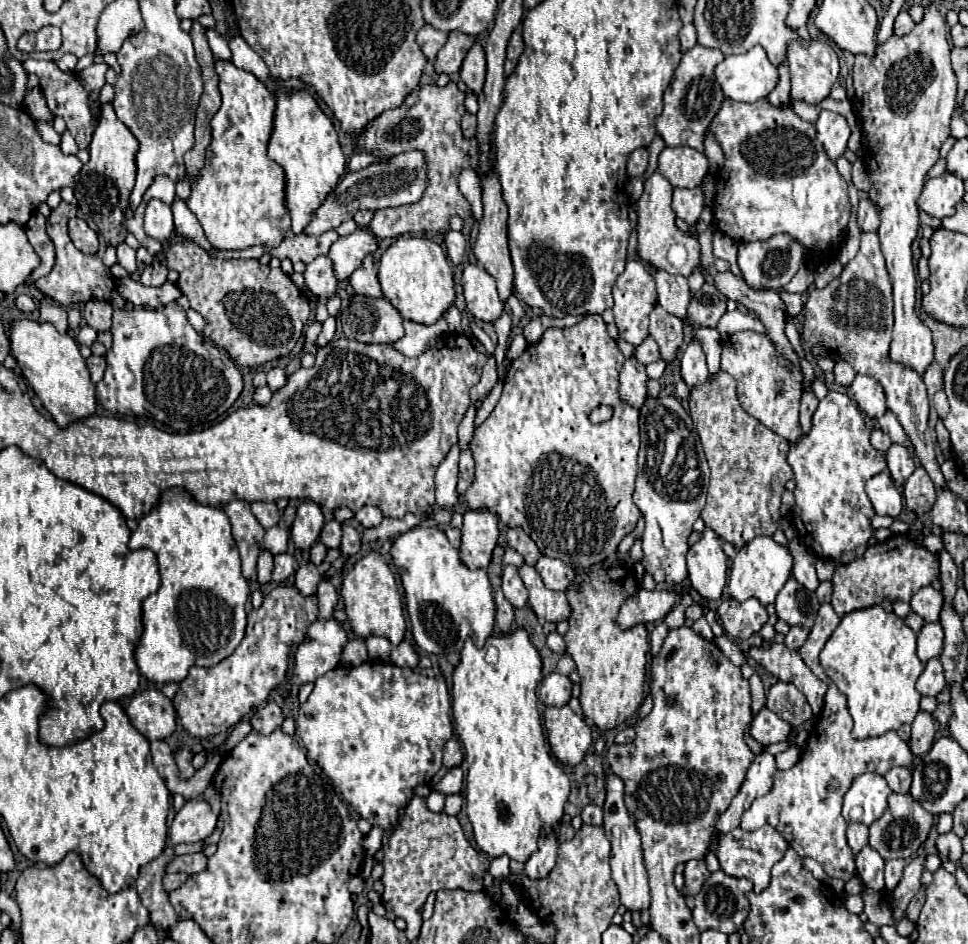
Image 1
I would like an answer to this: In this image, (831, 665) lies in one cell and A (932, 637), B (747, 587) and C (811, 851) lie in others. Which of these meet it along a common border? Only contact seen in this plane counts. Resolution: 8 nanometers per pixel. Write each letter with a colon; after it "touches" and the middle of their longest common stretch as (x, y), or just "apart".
A: touches (915, 651)
B: apart
C: touches (852, 716)

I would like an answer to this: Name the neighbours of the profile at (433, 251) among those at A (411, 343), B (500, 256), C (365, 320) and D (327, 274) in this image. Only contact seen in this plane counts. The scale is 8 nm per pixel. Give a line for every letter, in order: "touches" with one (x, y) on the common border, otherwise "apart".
A: touches (422, 324)
B: apart
C: touches (394, 306)
D: apart

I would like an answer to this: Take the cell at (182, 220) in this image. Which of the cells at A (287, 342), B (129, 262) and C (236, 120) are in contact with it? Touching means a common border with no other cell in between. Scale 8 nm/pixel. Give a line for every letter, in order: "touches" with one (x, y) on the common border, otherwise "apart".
A: touches (194, 241)
B: apart
C: touches (199, 223)

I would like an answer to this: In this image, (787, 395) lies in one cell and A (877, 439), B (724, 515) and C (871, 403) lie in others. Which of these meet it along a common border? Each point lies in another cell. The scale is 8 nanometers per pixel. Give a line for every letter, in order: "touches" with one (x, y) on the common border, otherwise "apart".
A: apart
B: touches (748, 412)
C: apart

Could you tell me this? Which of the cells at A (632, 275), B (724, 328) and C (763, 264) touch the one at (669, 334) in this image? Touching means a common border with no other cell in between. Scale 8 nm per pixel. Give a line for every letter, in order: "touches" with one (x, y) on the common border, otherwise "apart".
A: touches (649, 319)
B: apart
C: apart

